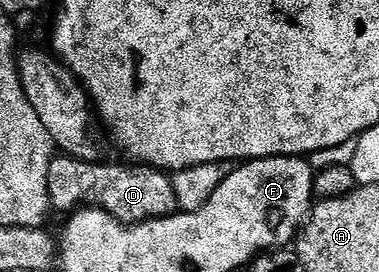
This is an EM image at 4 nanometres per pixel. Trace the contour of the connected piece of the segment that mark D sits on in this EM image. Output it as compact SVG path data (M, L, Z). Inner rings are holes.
M60 153L48 163L46 194L51 210L71 212L77 205L91 205L110 213L119 223L145 223L148 219L164 219L177 214L175 193L169 176L151 167L136 165L119 167L116 163L72 159ZM75 203L80 203L76 204ZM73 206L73 207L72 207ZM72 207L72 208L71 208Z

